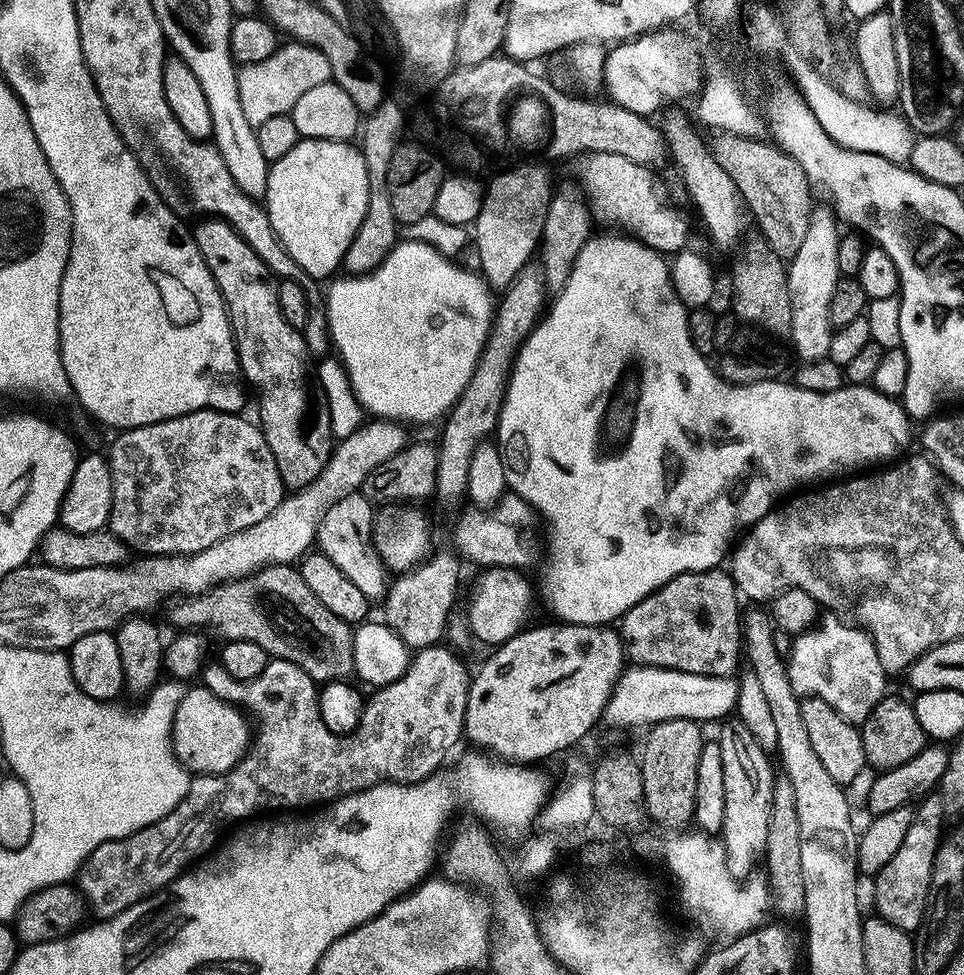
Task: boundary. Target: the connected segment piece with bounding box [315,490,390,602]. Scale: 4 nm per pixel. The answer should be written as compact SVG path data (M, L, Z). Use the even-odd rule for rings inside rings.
M363 491L347 492L340 500L334 501L324 512L316 531L315 547L330 558L334 564L372 602L385 595L390 584L390 572L373 549L373 501L365 498Z

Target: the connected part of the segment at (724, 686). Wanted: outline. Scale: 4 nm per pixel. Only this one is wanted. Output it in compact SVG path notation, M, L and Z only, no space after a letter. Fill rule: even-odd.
M628 666L620 673L620 680L612 689L612 696L604 708L603 723L661 724L663 720L723 721L736 711L738 684L732 676L703 676L669 668Z

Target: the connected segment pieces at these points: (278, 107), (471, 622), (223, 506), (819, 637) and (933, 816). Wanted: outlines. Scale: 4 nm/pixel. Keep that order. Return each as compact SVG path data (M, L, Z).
M303 42L281 43L276 52L264 61L245 64L237 71L238 99L242 102L246 122L255 126L266 122L266 118L291 113L294 102L298 102L306 90L314 90L314 86L327 84L331 79L330 62L327 61L326 54Z
M485 567L480 574L468 600L466 623L475 639L477 636L482 643L492 644L488 646L499 646L529 623L528 611L532 608L534 588L528 585L525 573L519 568Z
M200 408L197 412L187 412L181 416L172 416L169 420L156 420L153 424L143 424L137 428L125 428L119 433L120 436L112 445L109 446L108 452L106 451L106 459L108 462L108 469L110 470L110 478L112 479L112 501L110 502L110 514L108 515L108 522L106 525L107 531L113 532L122 543L127 544L129 549L139 551L144 554L155 554L158 556L190 556L193 552L201 552L206 550L206 546L214 546L214 542L218 542L222 538L226 538L230 534L234 534L238 530L246 530L250 526L254 526L254 522L262 522L262 518L266 518L266 514L270 514L277 508L283 501L286 495L284 486L284 479L280 477L278 470L278 462L274 458L274 454L270 450L270 446L264 437L264 429L260 427L259 423L250 421L244 417L244 414L237 414L235 412L215 412L213 408Z
M821 615L818 626L813 626L807 632L801 632L792 642L792 650L786 657L788 677L793 682L808 680L807 691L813 696L822 698L822 702L830 702L842 718L846 718L850 724L861 725L865 718L871 714L872 708L886 695L884 680L886 673L882 670L882 662L878 658L878 650L874 646L871 636L863 627L847 628L836 616Z
M939 794L923 797L918 807L912 817L910 830L906 830L906 838L902 838L902 846L898 846L898 854L894 854L894 858L890 858L890 862L886 862L886 866L875 873L876 889L872 892L872 900L876 903L875 915L909 934L915 933L924 917L934 854L946 832L946 813L943 798Z

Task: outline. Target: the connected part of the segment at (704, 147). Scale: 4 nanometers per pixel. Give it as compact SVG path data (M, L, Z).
M672 106L665 109L662 122L659 121L658 127L666 140L667 153L671 160L673 158L676 162L687 187L686 190L698 208L713 242L726 250L732 247L741 236L744 230L744 218L747 219L748 212L733 180L726 170L718 165L711 147L699 136L697 132L699 129L691 117L689 115L687 117L680 108Z

